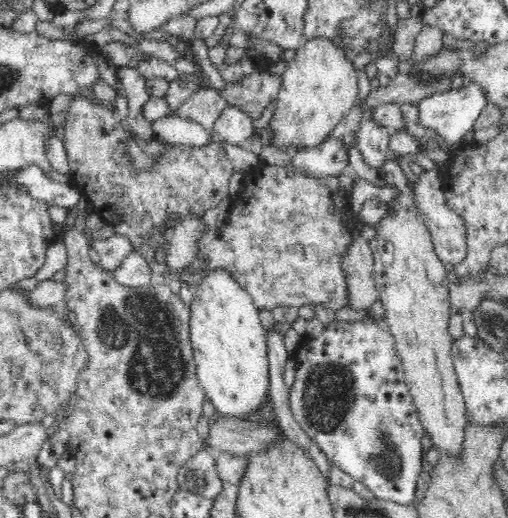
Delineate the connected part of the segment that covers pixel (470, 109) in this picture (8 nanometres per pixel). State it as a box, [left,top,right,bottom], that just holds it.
[418,83,488,147]

